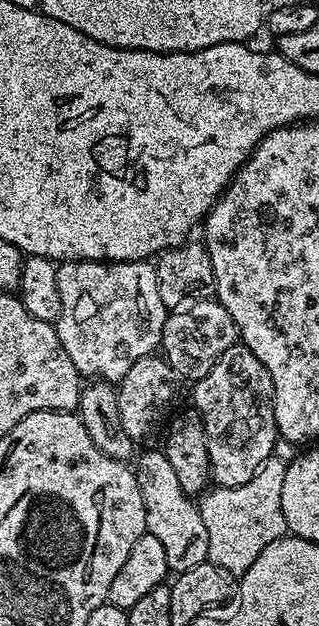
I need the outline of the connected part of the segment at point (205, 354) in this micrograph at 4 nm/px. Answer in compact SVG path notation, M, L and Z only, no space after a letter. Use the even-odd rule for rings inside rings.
M198 300L189 308L167 313L160 350L179 379L197 380L208 376L208 372L212 372L212 364L216 364L216 360L220 360L220 356L224 356L224 352L228 352L228 348L235 346L238 341L238 329L232 316L228 316L228 308L221 306L217 300Z

